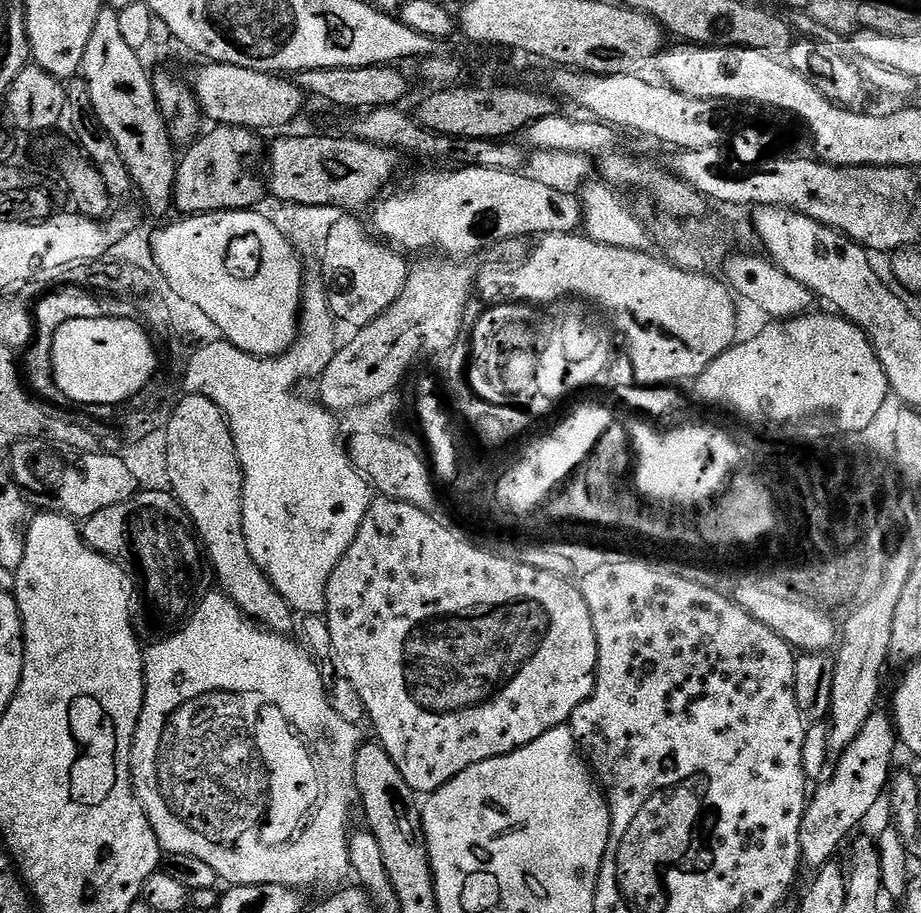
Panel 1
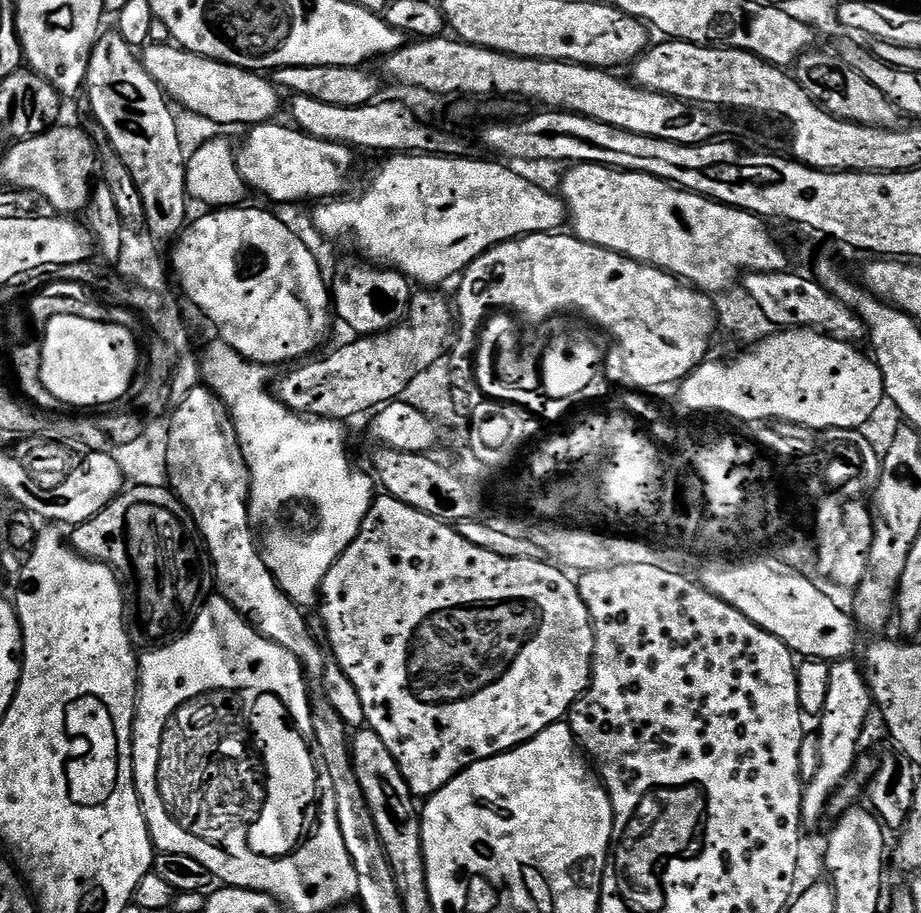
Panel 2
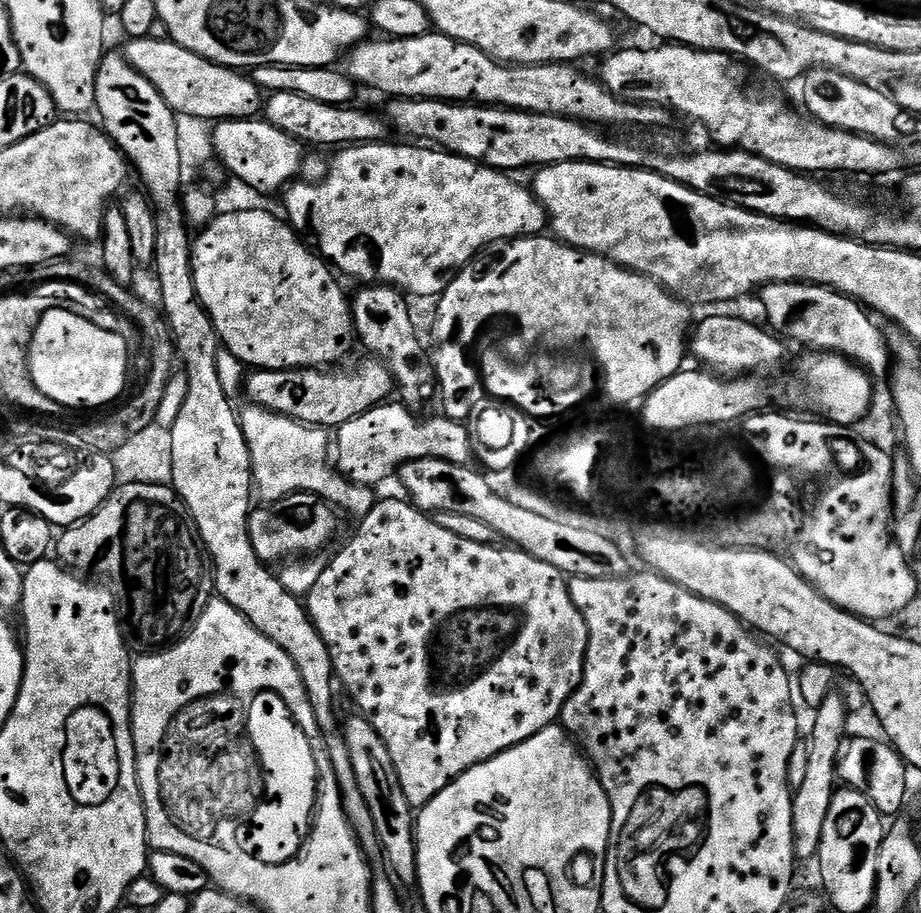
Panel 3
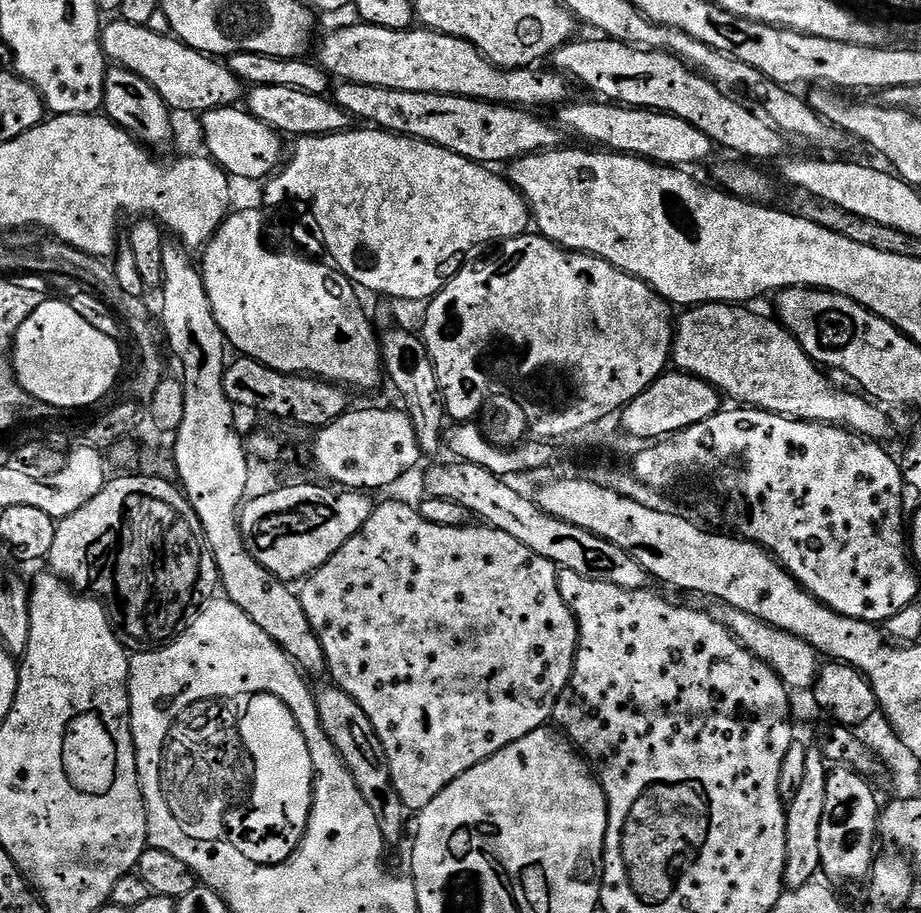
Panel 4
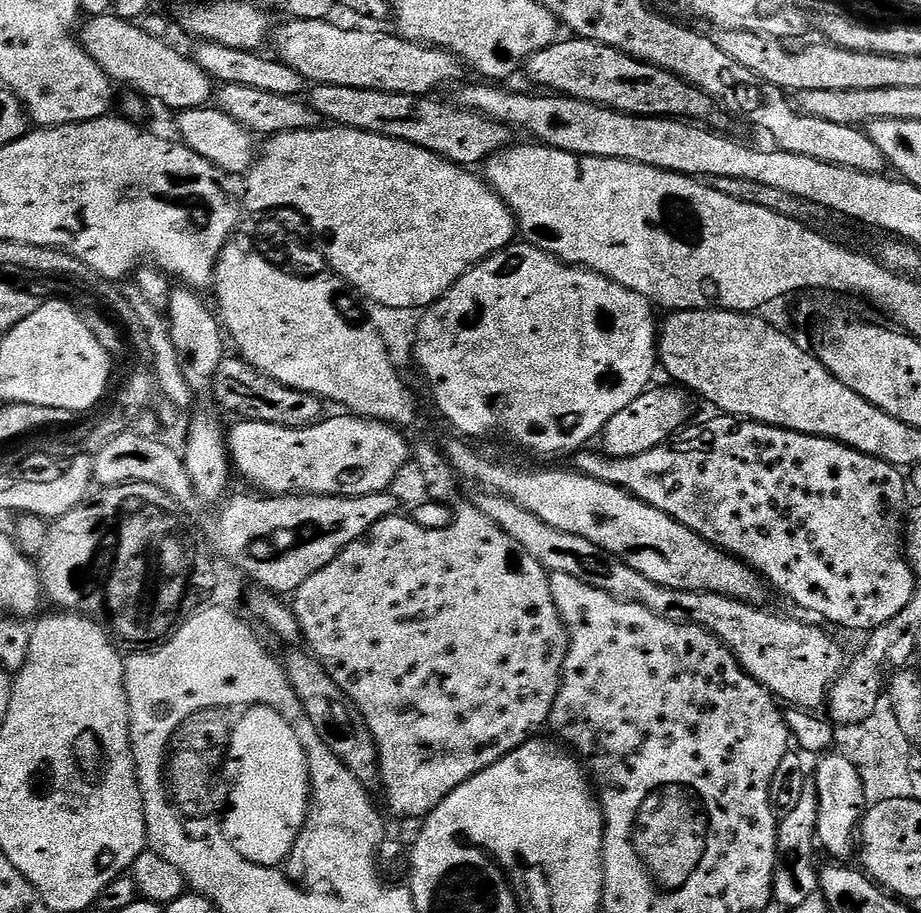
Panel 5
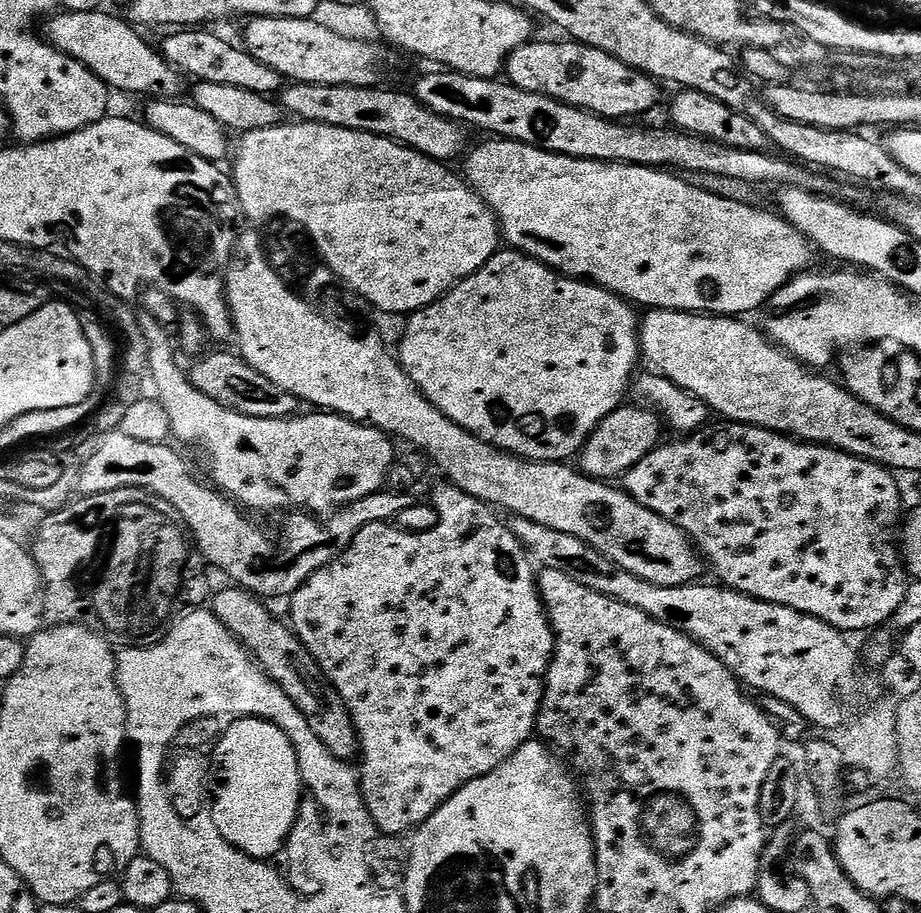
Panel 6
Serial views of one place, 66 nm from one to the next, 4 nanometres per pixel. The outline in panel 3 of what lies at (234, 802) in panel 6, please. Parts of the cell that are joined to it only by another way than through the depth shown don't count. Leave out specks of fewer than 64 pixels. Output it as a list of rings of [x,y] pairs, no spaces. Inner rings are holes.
[[[260,696],[252,704],[252,736],[256,736],[256,748],[260,748],[260,756],[264,756],[272,776],[268,776],[268,804],[256,812],[256,824],[244,836],[244,848],[252,856],[260,856],[260,860],[284,860],[284,856],[292,856],[295,843],[308,828],[312,796],[318,783],[314,752],[308,752],[308,743],[304,744],[304,736],[296,732],[296,724],[288,720],[288,712],[284,712],[284,704],[276,696]]]

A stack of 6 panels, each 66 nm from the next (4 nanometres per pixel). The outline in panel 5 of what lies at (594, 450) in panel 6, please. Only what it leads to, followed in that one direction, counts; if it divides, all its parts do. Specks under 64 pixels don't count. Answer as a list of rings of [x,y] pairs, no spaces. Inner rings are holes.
[[[676,386],[668,387],[672,388],[653,387],[643,392],[641,396],[634,398],[634,402],[630,402],[630,406],[626,406],[626,410],[621,410],[614,414],[614,418],[610,418],[602,433],[603,451],[607,455],[630,458],[634,454],[646,454],[646,450],[654,450],[654,446],[666,442],[689,423],[689,393]]]

